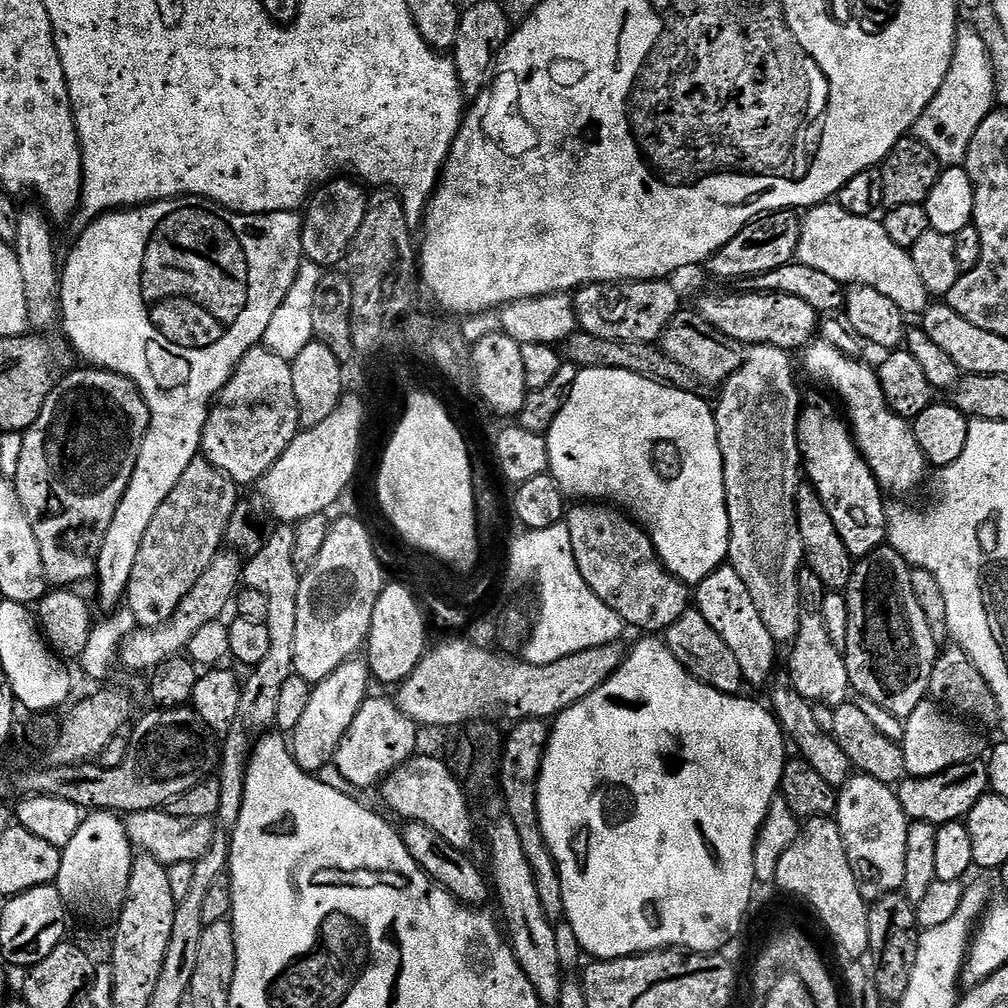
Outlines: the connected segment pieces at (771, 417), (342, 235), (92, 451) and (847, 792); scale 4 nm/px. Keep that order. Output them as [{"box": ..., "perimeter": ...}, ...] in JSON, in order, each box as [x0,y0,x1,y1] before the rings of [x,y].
[{"box":[714,344,806,646],"perimeter":[[[770,344],[751,345],[745,351],[744,365],[724,381],[719,389],[720,401],[714,404],[726,482],[726,510],[730,514],[727,563],[746,582],[766,630],[780,646],[791,645],[800,629],[800,573],[806,564],[806,549],[796,517],[796,489],[802,483],[796,427],[802,399],[796,389],[792,359],[789,353]]]},{"box":[302,178,370,270],"perimeter":[[[332,178],[319,185],[307,201],[308,213],[303,213],[302,216],[304,259],[316,263],[323,270],[332,270],[345,263],[346,253],[351,248],[359,228],[362,227],[362,218],[366,218],[370,199],[363,183],[355,179],[340,179]]]},{"box":[14,366,150,586],"perimeter":[[[80,366],[77,372],[71,372],[57,383],[50,398],[46,398],[38,422],[24,433],[18,474],[14,477],[18,498],[22,498],[30,526],[34,526],[34,534],[38,537],[46,574],[56,586],[80,586],[76,584],[95,577],[106,530],[110,530],[114,510],[118,510],[118,502],[122,502],[126,486],[130,486],[150,426],[148,401],[133,380],[109,372],[107,368]]]},{"box":[834,775,910,902],"perimeter":[[[849,775],[838,790],[834,819],[842,830],[850,866],[864,899],[871,902],[891,892],[900,892],[906,878],[906,834],[910,821],[896,796],[896,788],[878,782],[878,778]]]}]

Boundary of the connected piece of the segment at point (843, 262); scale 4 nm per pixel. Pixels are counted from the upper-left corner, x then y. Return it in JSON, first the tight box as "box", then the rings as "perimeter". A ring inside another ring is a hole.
{"box":[796,202,930,317],"perimeter":[[[836,202],[817,204],[803,213],[796,260],[814,270],[823,270],[845,286],[868,284],[890,298],[898,310],[919,317],[928,309],[930,294],[912,261],[911,251],[886,234],[883,223],[871,216],[850,214]]]}

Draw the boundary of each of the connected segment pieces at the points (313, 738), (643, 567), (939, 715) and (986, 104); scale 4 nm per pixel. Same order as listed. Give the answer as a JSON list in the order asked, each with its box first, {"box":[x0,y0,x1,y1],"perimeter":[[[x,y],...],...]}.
[{"box":[290,658,370,774],"perimeter":[[[353,658],[334,670],[330,678],[313,687],[310,703],[302,713],[296,729],[290,733],[292,756],[304,772],[318,774],[326,765],[335,761],[342,738],[346,730],[350,730],[350,722],[354,722],[354,714],[358,714],[362,702],[370,695],[368,684],[370,673],[367,659]]]},{"box":[566,502,694,634],"perimeter":[[[580,502],[575,505],[577,508],[567,513],[566,523],[570,530],[570,542],[574,550],[574,558],[578,562],[578,570],[582,578],[586,578],[586,586],[624,619],[629,629],[645,628],[645,633],[660,634],[682,614],[690,611],[694,596],[689,585],[684,584],[678,577],[671,576],[664,563],[660,561],[660,555],[656,553],[654,542],[648,537],[648,533],[631,516],[625,514],[619,507],[609,506],[604,502]]]},{"box":[902,698,980,776],"perimeter":[[[931,698],[914,706],[914,714],[904,720],[902,741],[908,776],[933,776],[950,766],[958,766],[973,759],[979,753],[976,751],[980,748],[980,740],[967,726],[959,715],[945,710]]]},{"box":[911,23,997,168],"perimeter":[[[957,23],[954,54],[950,70],[946,74],[946,82],[942,82],[938,94],[934,94],[930,106],[922,110],[911,135],[930,146],[940,165],[944,168],[955,168],[963,165],[966,150],[970,150],[970,142],[978,131],[978,126],[982,126],[986,117],[992,115],[997,104],[996,71],[990,58],[990,50],[986,42],[982,42],[982,37],[978,30],[974,30],[974,26]]]}]

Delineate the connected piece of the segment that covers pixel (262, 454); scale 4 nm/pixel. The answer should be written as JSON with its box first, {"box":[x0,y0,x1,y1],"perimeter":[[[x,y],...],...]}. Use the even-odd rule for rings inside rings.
{"box":[200,348,301,486],"perimeter":[[[251,348],[212,405],[200,450],[203,459],[226,473],[237,486],[259,482],[301,431],[291,372],[291,363],[269,348]]]}

